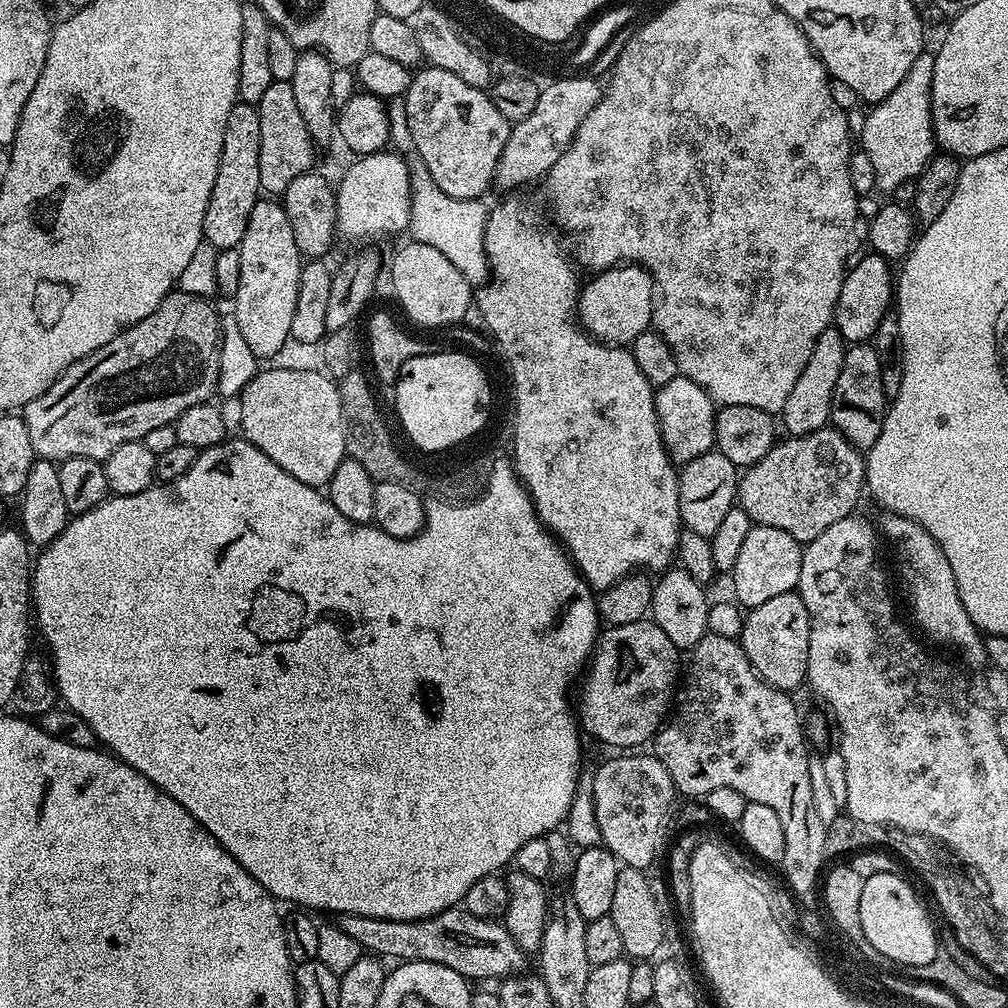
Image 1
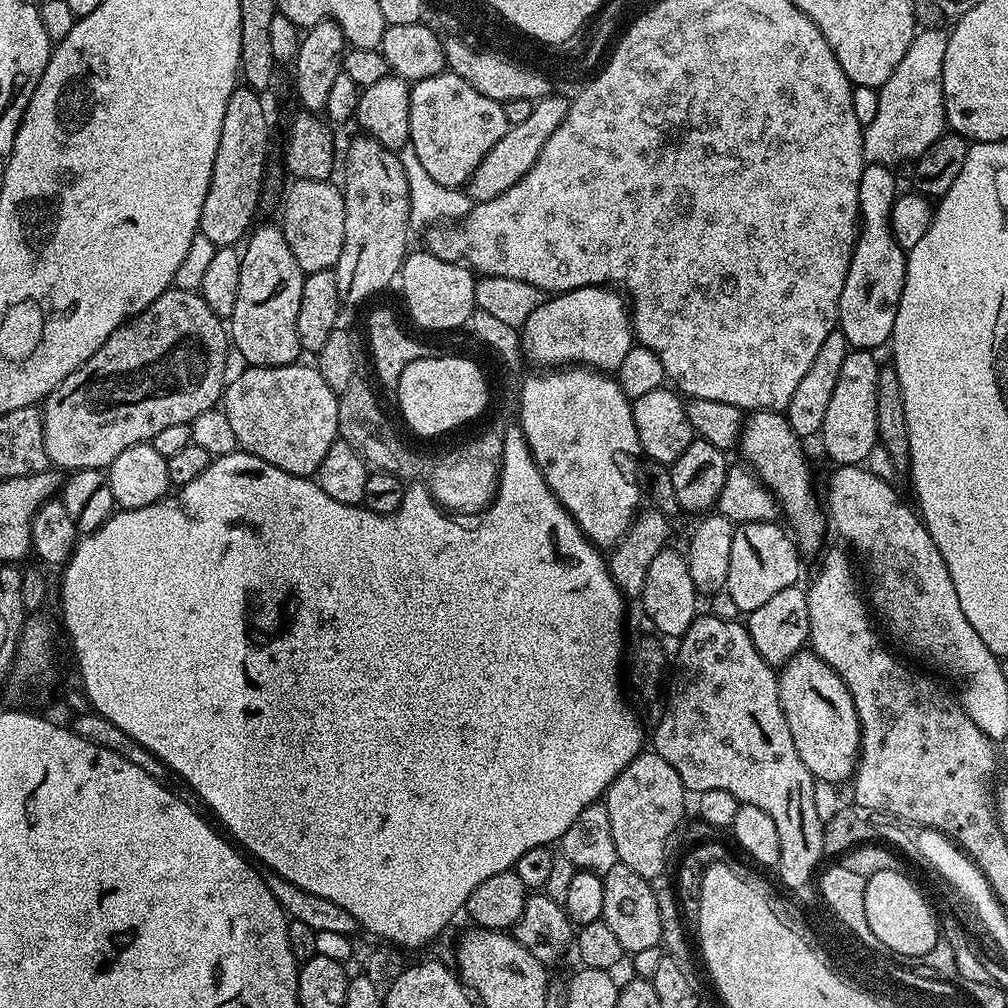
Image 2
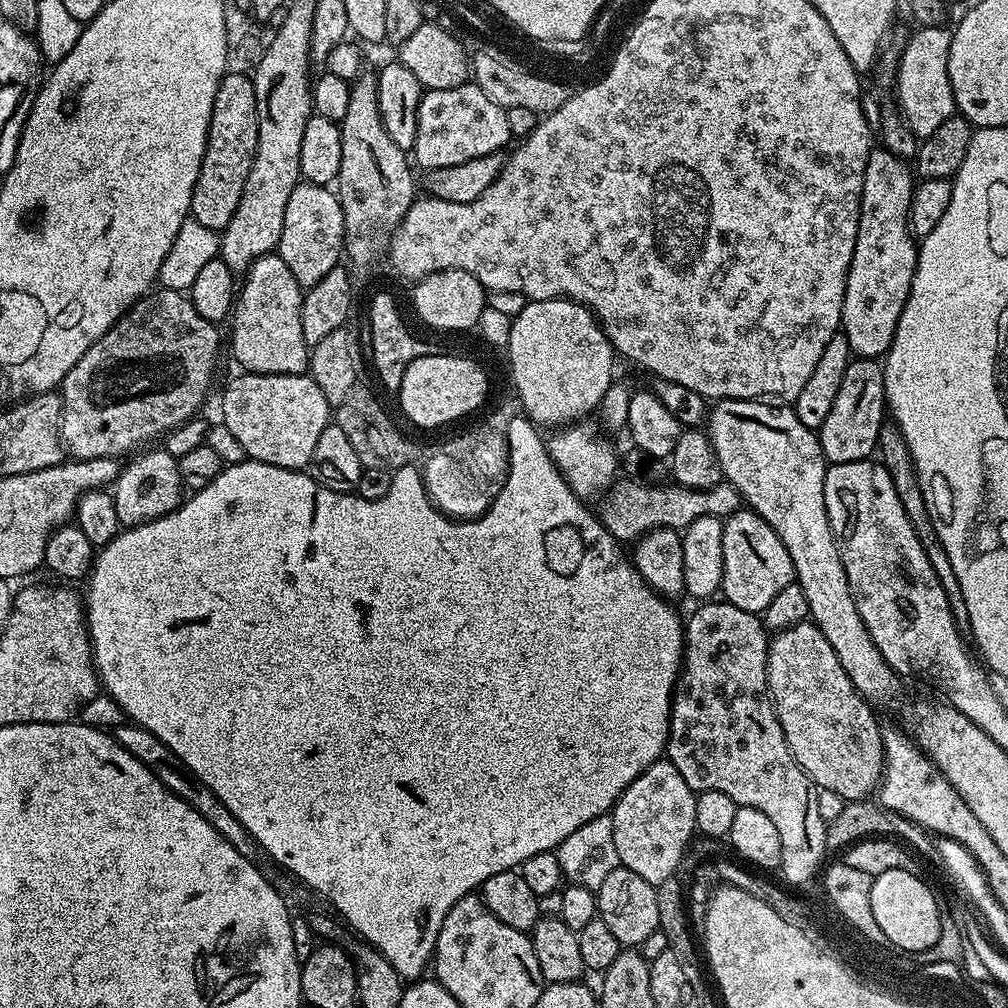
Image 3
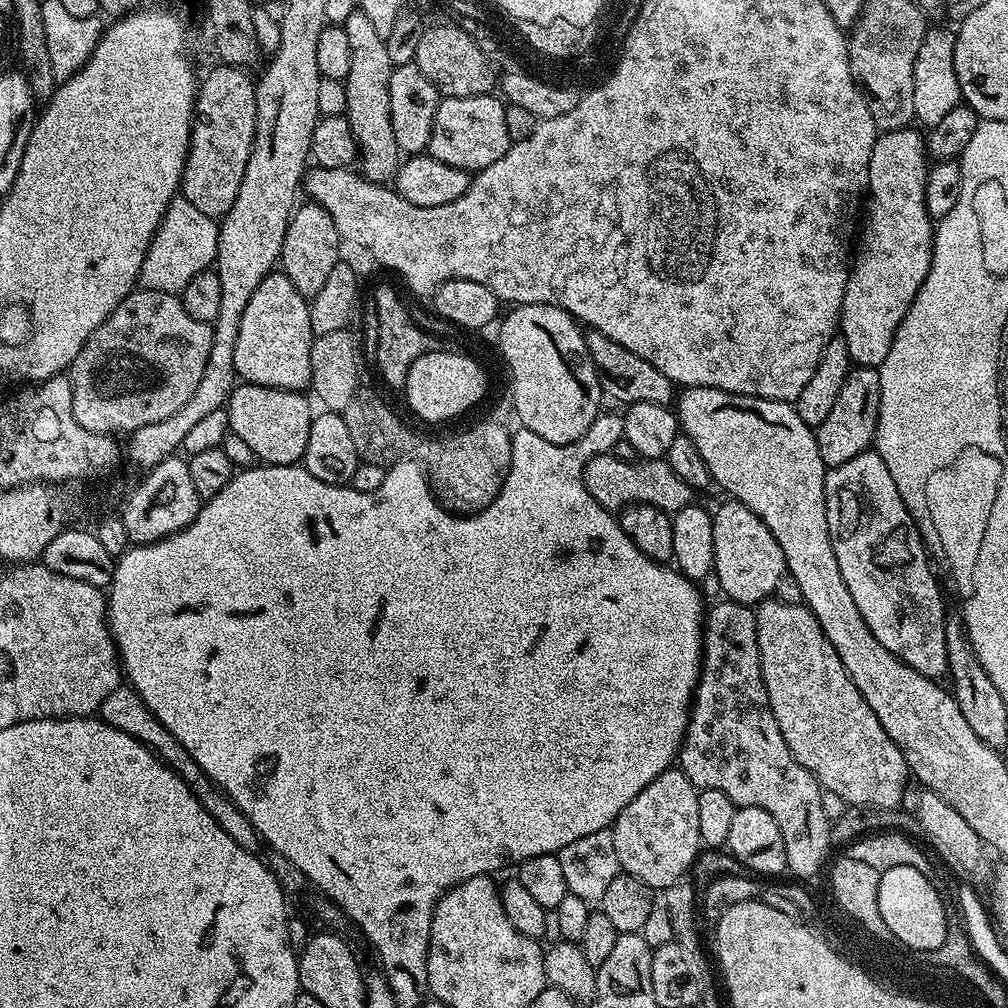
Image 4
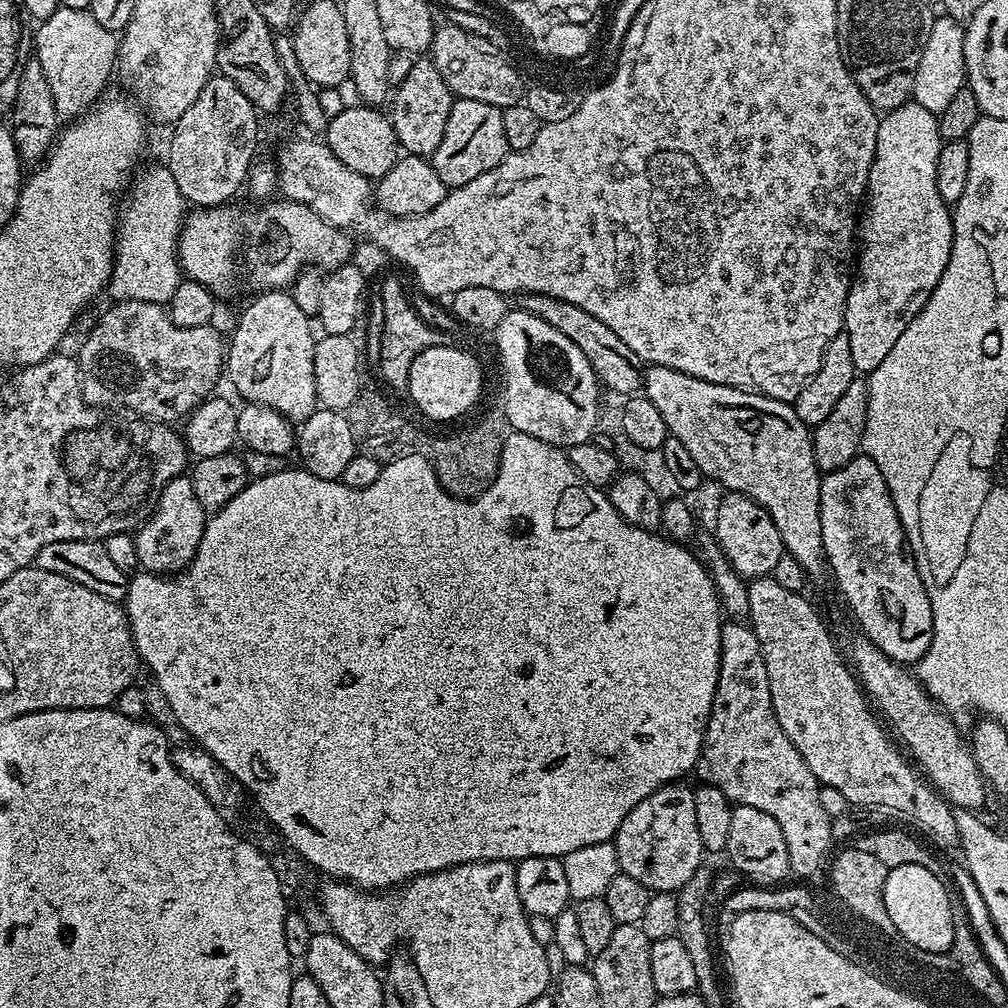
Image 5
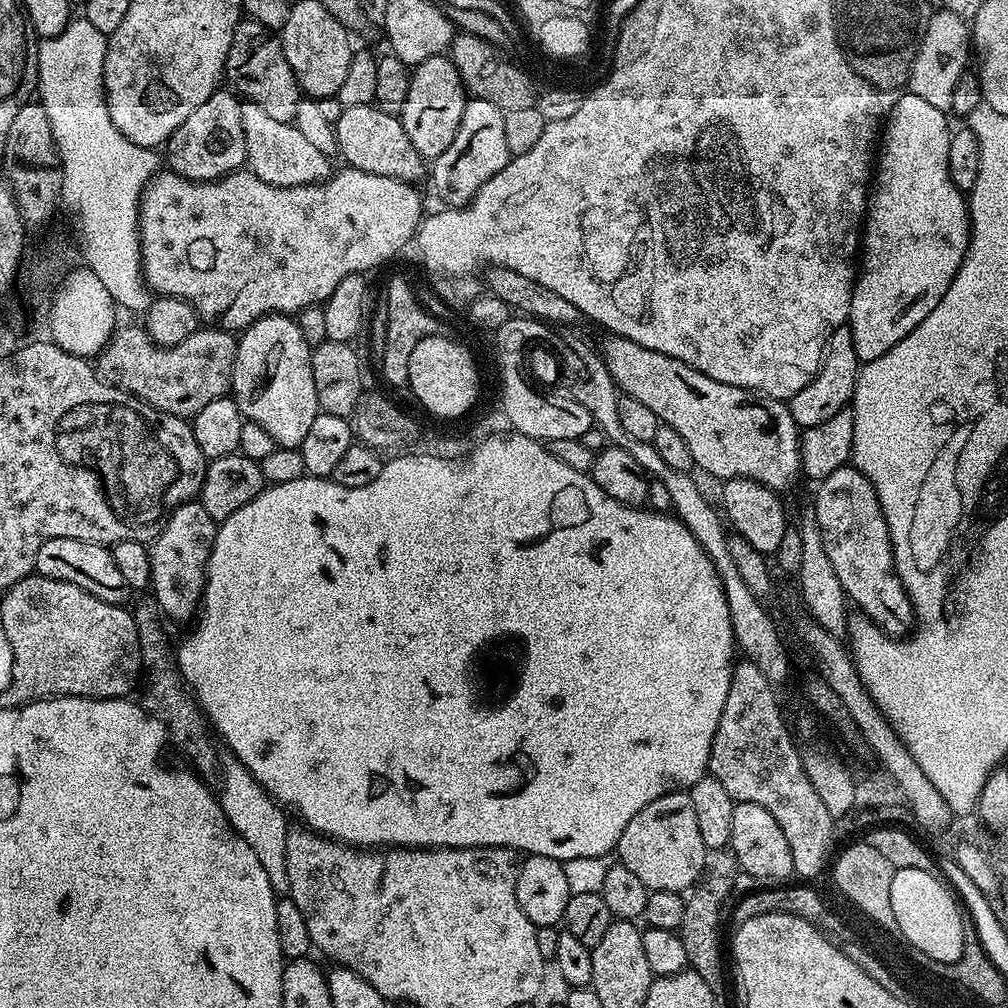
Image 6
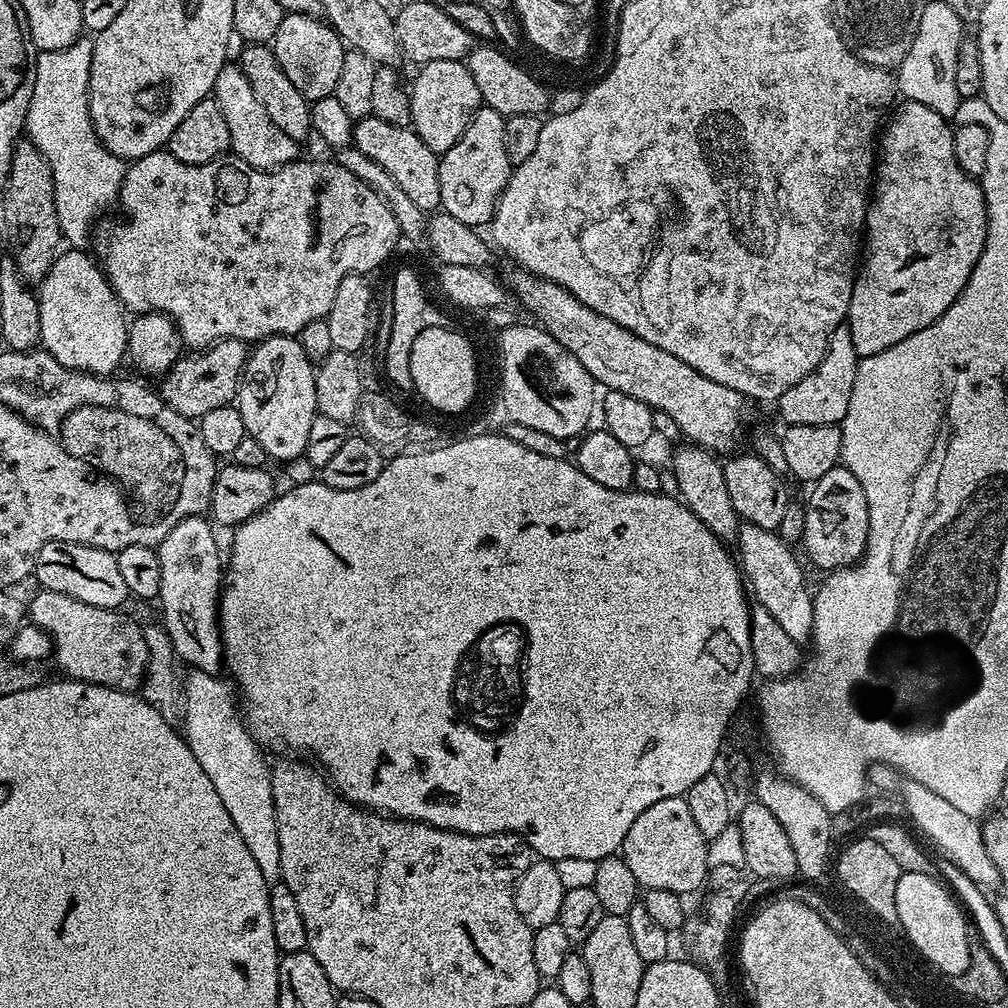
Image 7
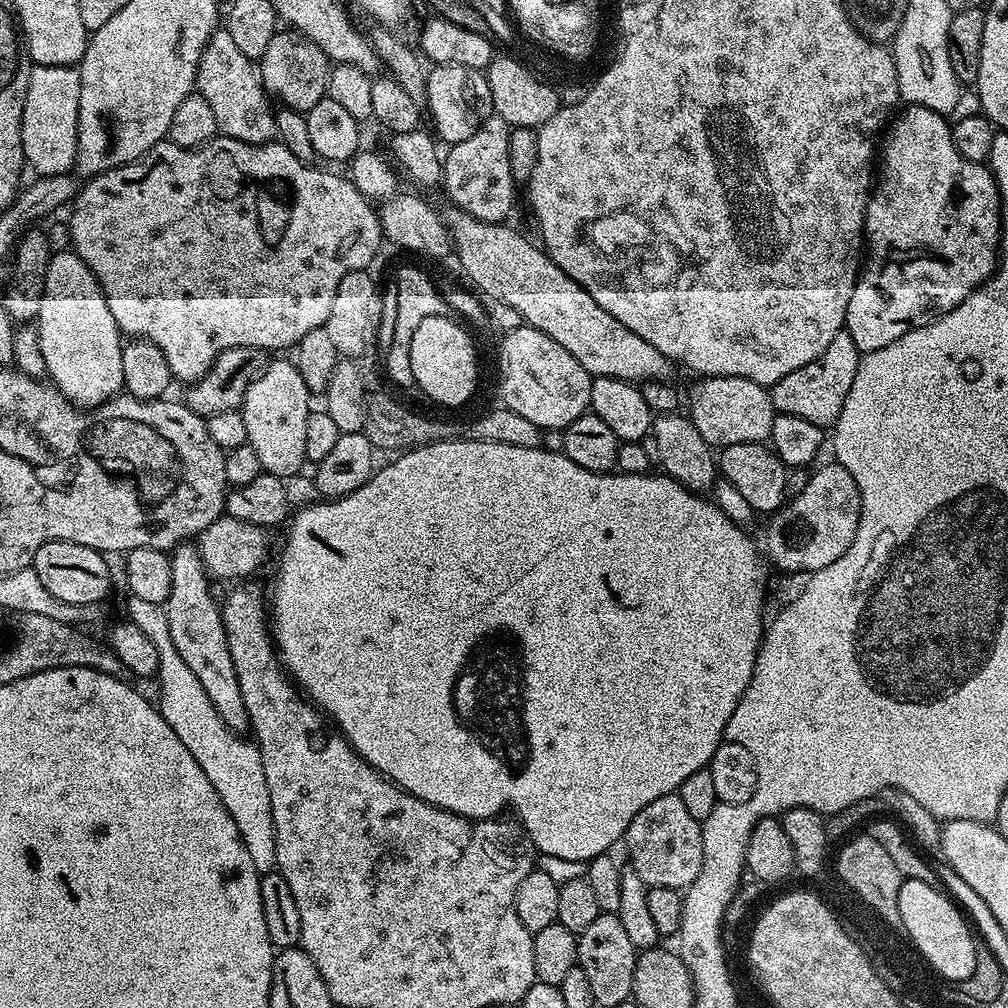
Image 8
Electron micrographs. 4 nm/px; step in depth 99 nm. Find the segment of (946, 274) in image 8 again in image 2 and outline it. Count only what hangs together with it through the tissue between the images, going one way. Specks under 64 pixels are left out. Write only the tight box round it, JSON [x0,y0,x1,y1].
[838,163,908,350]

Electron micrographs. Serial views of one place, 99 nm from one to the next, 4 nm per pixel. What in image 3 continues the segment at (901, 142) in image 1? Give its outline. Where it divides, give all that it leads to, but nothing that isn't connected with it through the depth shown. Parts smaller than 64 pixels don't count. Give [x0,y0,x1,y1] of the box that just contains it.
[895,27,956,138]

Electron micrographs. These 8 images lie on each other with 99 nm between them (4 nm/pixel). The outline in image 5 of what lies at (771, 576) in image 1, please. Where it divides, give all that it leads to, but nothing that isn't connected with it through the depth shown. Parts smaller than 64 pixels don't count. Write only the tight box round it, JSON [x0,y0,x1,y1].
[714,492,786,581]

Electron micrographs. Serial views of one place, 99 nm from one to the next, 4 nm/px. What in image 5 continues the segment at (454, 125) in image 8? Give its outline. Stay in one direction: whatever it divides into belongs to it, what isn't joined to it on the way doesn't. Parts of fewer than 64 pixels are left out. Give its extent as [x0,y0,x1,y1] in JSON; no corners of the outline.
[390,59,453,158]

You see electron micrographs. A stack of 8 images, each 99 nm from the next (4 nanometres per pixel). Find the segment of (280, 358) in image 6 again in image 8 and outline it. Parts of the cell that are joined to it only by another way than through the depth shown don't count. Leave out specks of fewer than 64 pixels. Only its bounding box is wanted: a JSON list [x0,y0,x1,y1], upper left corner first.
[242,359,310,478]

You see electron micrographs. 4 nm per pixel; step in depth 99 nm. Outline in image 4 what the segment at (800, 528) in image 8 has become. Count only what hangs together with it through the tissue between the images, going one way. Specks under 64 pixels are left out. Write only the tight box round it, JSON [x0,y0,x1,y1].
[824,450,947,681]

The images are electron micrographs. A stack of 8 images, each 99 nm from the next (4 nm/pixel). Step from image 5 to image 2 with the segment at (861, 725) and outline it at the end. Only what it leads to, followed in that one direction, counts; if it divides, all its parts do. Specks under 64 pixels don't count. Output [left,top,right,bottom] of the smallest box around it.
[778,650,860,785]

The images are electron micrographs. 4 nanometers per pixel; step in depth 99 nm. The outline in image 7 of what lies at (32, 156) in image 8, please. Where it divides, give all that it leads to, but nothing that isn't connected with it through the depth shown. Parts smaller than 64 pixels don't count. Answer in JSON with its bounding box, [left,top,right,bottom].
[24,38,126,249]

